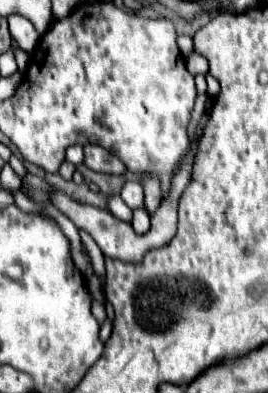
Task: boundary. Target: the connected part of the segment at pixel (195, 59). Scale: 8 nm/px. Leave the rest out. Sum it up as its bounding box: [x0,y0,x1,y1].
[185,52,209,76]

